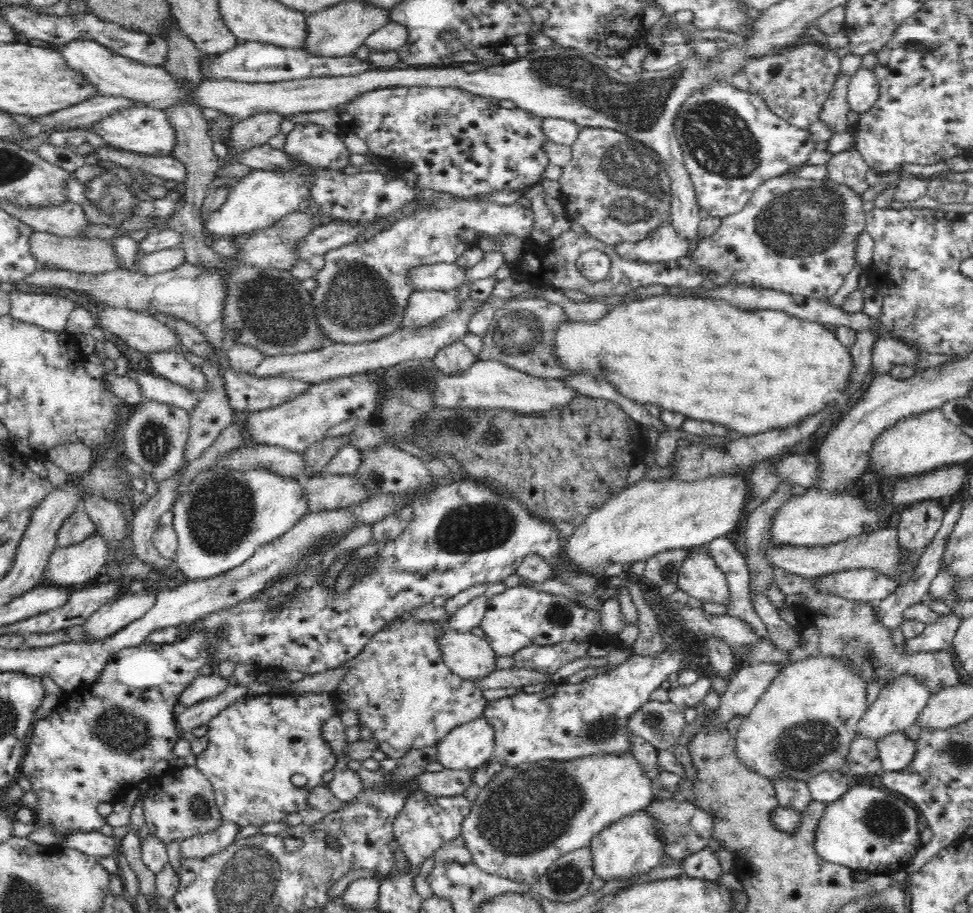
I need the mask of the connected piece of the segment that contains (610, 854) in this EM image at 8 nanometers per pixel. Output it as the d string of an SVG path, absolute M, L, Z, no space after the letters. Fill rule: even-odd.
M644 809L623 816L615 823L603 828L590 842L592 849L592 867L596 876L609 880L626 879L650 873L664 856L664 841L658 835L654 817Z

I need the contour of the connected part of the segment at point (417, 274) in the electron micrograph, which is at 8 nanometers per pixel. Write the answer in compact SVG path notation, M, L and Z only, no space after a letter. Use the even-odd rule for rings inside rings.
M443 263L414 268L408 272L408 283L414 291L448 292L464 284L466 269L456 263Z

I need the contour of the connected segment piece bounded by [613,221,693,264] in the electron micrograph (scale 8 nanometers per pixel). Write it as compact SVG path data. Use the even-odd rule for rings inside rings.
M671 221L655 228L654 235L635 243L618 243L613 246L620 257L645 264L666 264L687 257L693 248L686 239L676 235Z

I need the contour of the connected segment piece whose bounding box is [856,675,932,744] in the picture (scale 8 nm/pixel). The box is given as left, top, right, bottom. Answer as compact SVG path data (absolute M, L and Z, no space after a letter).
M900 675L899 679L884 685L876 701L864 710L864 716L860 716L860 722L856 728L856 736L861 734L862 737L870 738L878 744L886 736L892 736L893 732L910 728L918 720L920 712L924 710L931 695L928 693L928 687L924 687L924 683L920 683L920 679L916 679L916 676Z

